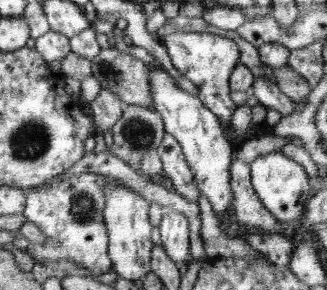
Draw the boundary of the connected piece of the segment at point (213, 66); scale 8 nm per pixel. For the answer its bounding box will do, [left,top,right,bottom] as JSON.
[159,32,240,149]

